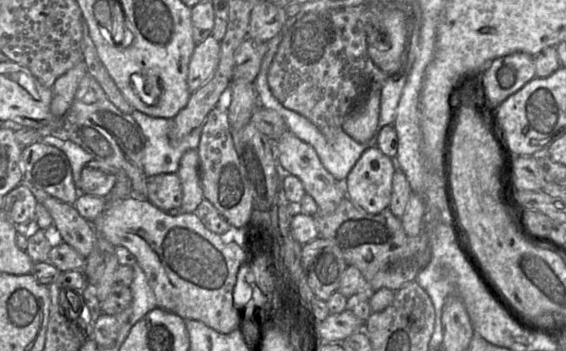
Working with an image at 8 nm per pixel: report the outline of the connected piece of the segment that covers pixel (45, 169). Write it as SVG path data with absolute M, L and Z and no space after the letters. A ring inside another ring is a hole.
M42 141L22 150L23 183L35 192L44 192L67 204L74 205L79 196L66 154Z

